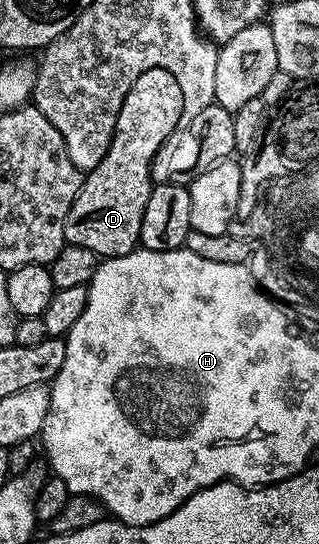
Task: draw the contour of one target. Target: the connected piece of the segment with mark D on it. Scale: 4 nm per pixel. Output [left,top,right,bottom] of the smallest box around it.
[64,68,183,258]

